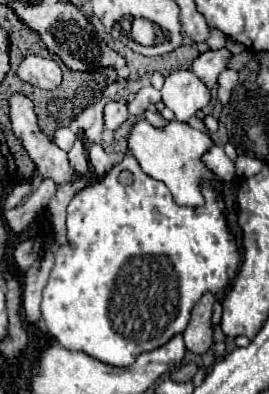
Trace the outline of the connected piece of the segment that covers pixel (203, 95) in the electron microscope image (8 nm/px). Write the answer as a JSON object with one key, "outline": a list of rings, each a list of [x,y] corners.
{"outline":[[[175,71],[165,79],[161,101],[175,113],[177,121],[187,121],[211,99],[209,89],[193,71]]]}

